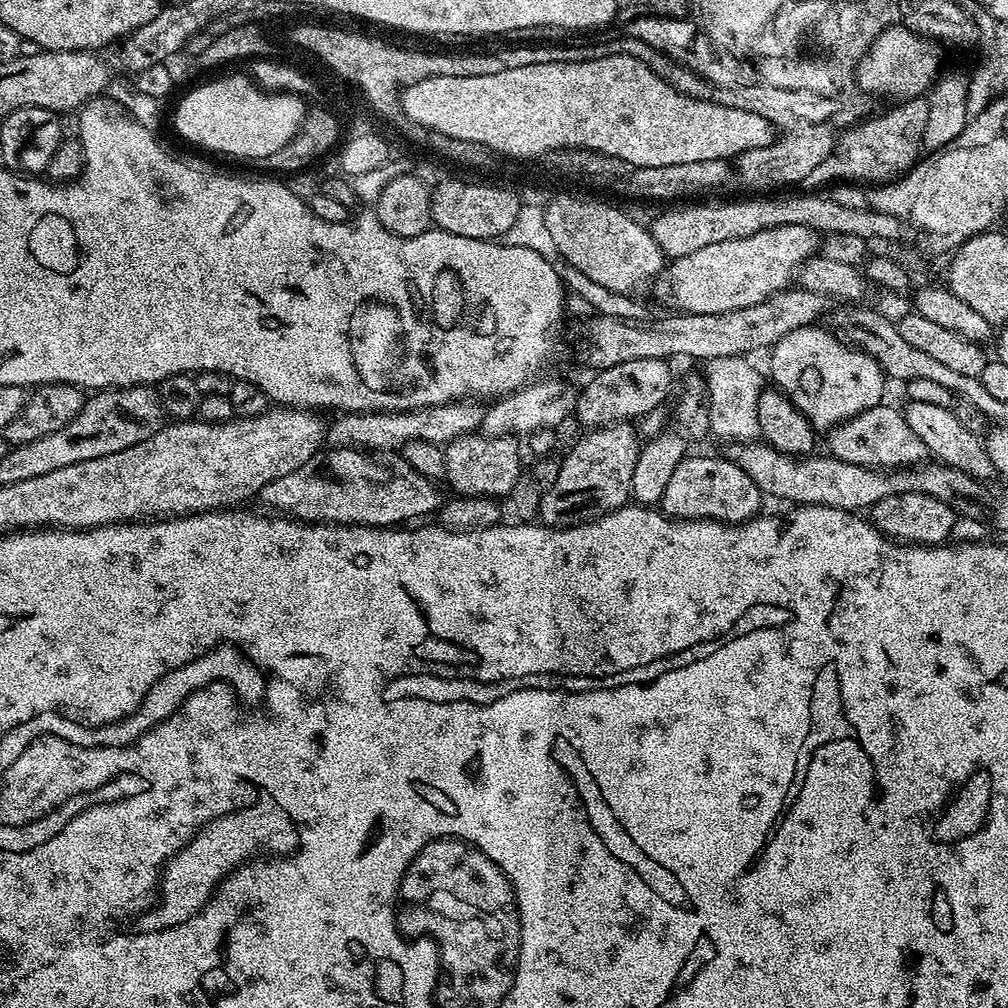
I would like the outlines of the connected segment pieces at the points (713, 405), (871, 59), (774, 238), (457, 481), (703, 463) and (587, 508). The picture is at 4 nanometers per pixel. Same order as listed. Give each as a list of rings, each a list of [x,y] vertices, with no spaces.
[[[731,356],[705,361],[702,375],[709,403],[709,431],[735,442],[755,441],[760,437],[758,398],[766,386],[759,370],[747,357]]]
[[[888,28],[882,34],[878,34],[859,57],[858,67],[854,72],[859,91],[864,94],[869,92],[872,96],[889,96],[889,101],[892,102],[923,97],[936,83],[941,71],[940,52],[935,46],[937,47],[927,35],[912,32],[909,28]]]
[[[786,224],[777,228],[767,228],[746,238],[734,238],[730,242],[714,242],[714,246],[706,246],[702,250],[694,250],[694,254],[686,254],[682,258],[672,260],[663,275],[655,281],[654,289],[656,288],[657,294],[662,299],[672,300],[673,306],[676,307],[673,309],[684,314],[722,314],[754,306],[758,302],[768,300],[775,292],[781,292],[783,288],[789,287],[800,265],[810,259],[817,248],[817,233],[806,226]]]
[[[467,434],[456,436],[450,443],[443,445],[445,458],[445,474],[443,479],[448,482],[457,496],[494,496],[508,498],[518,476],[522,472],[520,466],[521,441],[515,435],[485,436],[483,434]]]
[[[688,454],[682,462],[678,462],[670,482],[666,482],[666,494],[662,494],[659,507],[664,515],[681,520],[707,518],[722,524],[742,524],[761,511],[760,500],[762,493],[758,486],[735,459]]]
[[[617,422],[585,431],[585,436],[562,456],[554,486],[543,489],[538,516],[545,525],[575,528],[577,524],[588,524],[629,503],[634,462],[638,462],[642,447],[641,437],[632,426],[628,422]]]

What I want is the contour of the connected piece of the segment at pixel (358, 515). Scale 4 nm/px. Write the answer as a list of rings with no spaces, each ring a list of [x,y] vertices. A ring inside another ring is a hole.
[[[395,451],[384,453],[388,458],[388,488],[384,484],[376,484],[376,488],[364,488],[364,484],[344,483],[344,488],[336,488],[336,484],[312,484],[318,468],[310,463],[294,470],[294,474],[286,474],[286,478],[270,482],[270,486],[262,486],[259,503],[289,518],[329,526],[362,524],[366,528],[391,528],[415,521],[412,520],[415,516],[428,516],[431,512],[433,515],[442,503],[437,481],[424,477]]]

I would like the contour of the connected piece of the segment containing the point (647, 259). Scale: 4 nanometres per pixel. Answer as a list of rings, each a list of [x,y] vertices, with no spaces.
[[[556,196],[549,204],[545,203],[543,209],[546,226],[556,247],[556,256],[607,290],[632,294],[636,292],[635,288],[643,284],[651,285],[665,271],[665,254],[658,242],[654,242],[651,231],[645,225],[643,228],[634,217],[627,216],[622,209],[603,204],[600,200],[583,200],[580,196]]]

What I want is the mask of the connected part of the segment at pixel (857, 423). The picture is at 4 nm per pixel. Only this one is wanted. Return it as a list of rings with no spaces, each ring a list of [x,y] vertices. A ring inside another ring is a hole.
[[[888,402],[862,410],[849,420],[843,420],[827,433],[827,451],[834,459],[850,462],[855,466],[891,470],[919,466],[929,459],[926,446],[922,446],[918,434],[910,430],[903,411],[891,408]]]

